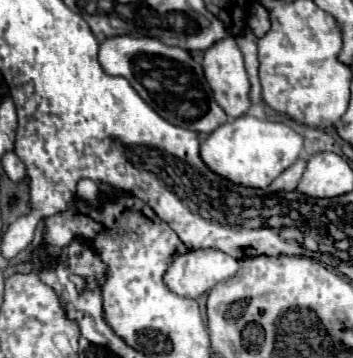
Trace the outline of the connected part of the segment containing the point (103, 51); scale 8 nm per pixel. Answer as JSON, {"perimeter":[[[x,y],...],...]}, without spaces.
{"perimeter":[[[112,36],[100,42],[98,58],[106,74],[126,78],[130,86],[134,86],[134,90],[140,94],[140,98],[150,104],[156,114],[160,114],[174,126],[198,134],[210,134],[220,124],[228,122],[226,112],[216,104],[212,90],[204,80],[202,64],[198,64],[190,56],[190,52],[182,48],[166,46],[158,38],[148,36]]]}

